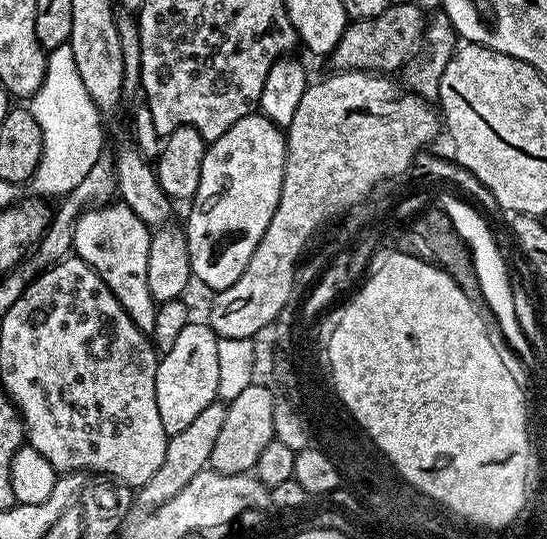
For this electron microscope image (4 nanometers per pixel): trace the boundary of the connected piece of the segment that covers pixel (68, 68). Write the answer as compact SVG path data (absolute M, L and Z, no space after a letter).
M68 43L51 49L47 53L48 65L46 78L42 78L42 86L30 98L30 110L42 126L42 158L38 162L38 170L33 174L30 188L40 198L63 198L90 174L94 162L105 151L104 128L100 125L102 113L86 94L86 86L82 86L82 78L78 75L78 66L74 66L74 54Z

